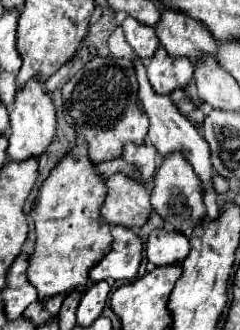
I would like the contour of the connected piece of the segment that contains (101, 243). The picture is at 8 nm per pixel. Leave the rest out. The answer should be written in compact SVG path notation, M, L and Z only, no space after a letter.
M84 143L70 149L42 183L30 213L36 225L36 245L28 267L28 281L36 287L40 299L46 295L86 289L88 271L112 245L112 235L106 229L108 223L100 215L104 199L106 177L100 175L96 165L88 159L88 147Z

